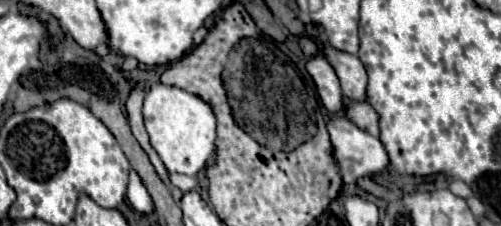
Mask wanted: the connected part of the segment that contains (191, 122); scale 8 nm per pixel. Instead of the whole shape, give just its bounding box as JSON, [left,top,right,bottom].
[143,82,215,176]

